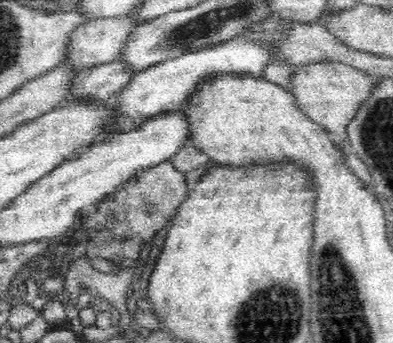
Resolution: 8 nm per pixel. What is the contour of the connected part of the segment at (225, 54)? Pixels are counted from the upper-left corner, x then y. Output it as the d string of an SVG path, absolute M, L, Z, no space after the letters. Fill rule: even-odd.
M233 38L207 46L197 53L189 53L175 59L162 61L145 71L133 74L131 81L121 87L111 101L108 102L107 120L103 131L95 137L96 144L107 141L116 135L136 130L143 122L165 112L179 110L183 107L187 95L199 83L199 79L217 71L250 72L251 75L264 77L263 69L276 62L275 56L262 47L259 42Z

